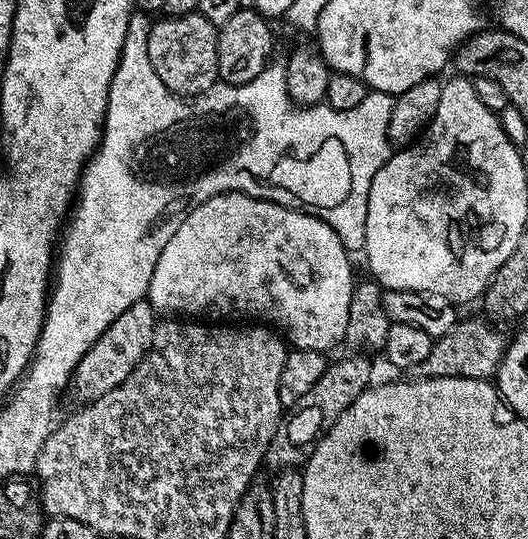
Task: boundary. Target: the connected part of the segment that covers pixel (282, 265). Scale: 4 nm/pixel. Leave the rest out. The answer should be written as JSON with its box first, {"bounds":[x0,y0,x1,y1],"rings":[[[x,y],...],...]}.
{"bounds":[146,191,356,352],"rings":[[[230,191],[217,197],[209,197],[209,201],[198,203],[192,207],[181,221],[177,233],[169,237],[169,245],[161,249],[161,257],[157,257],[157,265],[153,269],[151,284],[146,293],[151,307],[163,317],[190,317],[199,321],[219,321],[222,315],[248,315],[248,320],[258,321],[263,325],[274,325],[285,336],[292,348],[308,347],[314,351],[330,352],[330,347],[342,344],[345,340],[345,325],[349,325],[349,297],[353,297],[356,276],[351,276],[352,256],[343,247],[341,237],[325,221],[303,211],[294,211],[292,207],[282,207],[279,203],[270,203],[267,199],[255,199],[251,195],[242,195]]]}

